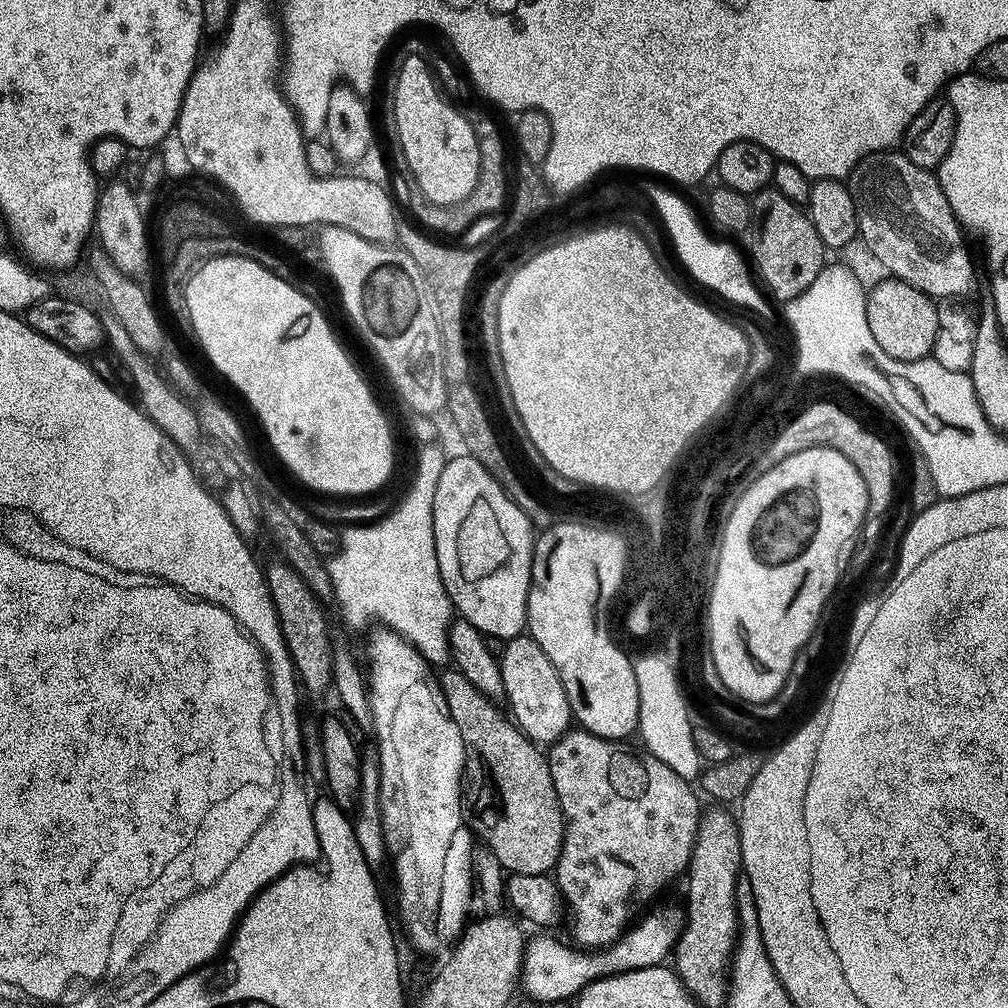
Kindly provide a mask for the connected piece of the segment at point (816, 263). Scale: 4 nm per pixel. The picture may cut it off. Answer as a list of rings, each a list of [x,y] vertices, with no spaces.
[[[775,186],[755,193],[754,212],[758,220],[760,216],[760,229],[756,232],[752,256],[756,259],[755,271],[760,271],[764,279],[763,287],[768,287],[780,302],[798,298],[826,267],[826,249],[822,238],[818,238],[818,230],[814,230],[807,211],[801,205],[790,202],[790,198],[783,196]]]

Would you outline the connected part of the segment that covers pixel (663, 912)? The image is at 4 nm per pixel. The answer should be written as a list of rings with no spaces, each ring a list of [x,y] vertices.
[[[674,904],[655,905],[645,913],[614,944],[599,950],[567,948],[552,934],[536,934],[524,946],[522,992],[532,1000],[541,1000],[546,1006],[555,1000],[571,1001],[586,985],[600,980],[603,976],[614,976],[632,969],[659,967],[676,947],[686,919],[685,909]]]

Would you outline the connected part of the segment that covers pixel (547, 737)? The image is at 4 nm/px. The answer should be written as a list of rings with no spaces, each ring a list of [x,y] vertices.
[[[521,634],[507,642],[509,644],[505,646],[504,653],[499,653],[498,659],[506,704],[512,707],[511,719],[537,745],[551,746],[569,731],[574,720],[564,684],[556,673],[556,667],[534,637]]]

